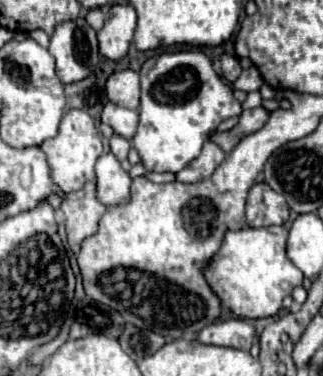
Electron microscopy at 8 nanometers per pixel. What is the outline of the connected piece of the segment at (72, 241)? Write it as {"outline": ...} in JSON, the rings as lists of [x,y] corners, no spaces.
{"outline":[[[89,182],[81,190],[65,194],[61,210],[65,214],[69,246],[77,254],[81,242],[97,232],[99,218],[105,214],[105,206],[97,198],[97,182]]]}

